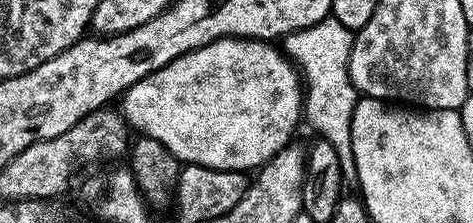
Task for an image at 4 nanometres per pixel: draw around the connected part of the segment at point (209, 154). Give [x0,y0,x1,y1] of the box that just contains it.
[121,39,304,173]

